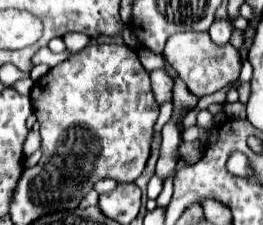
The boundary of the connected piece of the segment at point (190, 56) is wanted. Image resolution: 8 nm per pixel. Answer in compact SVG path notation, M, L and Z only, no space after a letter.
M175 33L163 51L167 63L179 73L179 77L187 83L189 91L197 97L211 95L229 83L239 79L243 61L241 53L235 47L215 47L209 33Z

